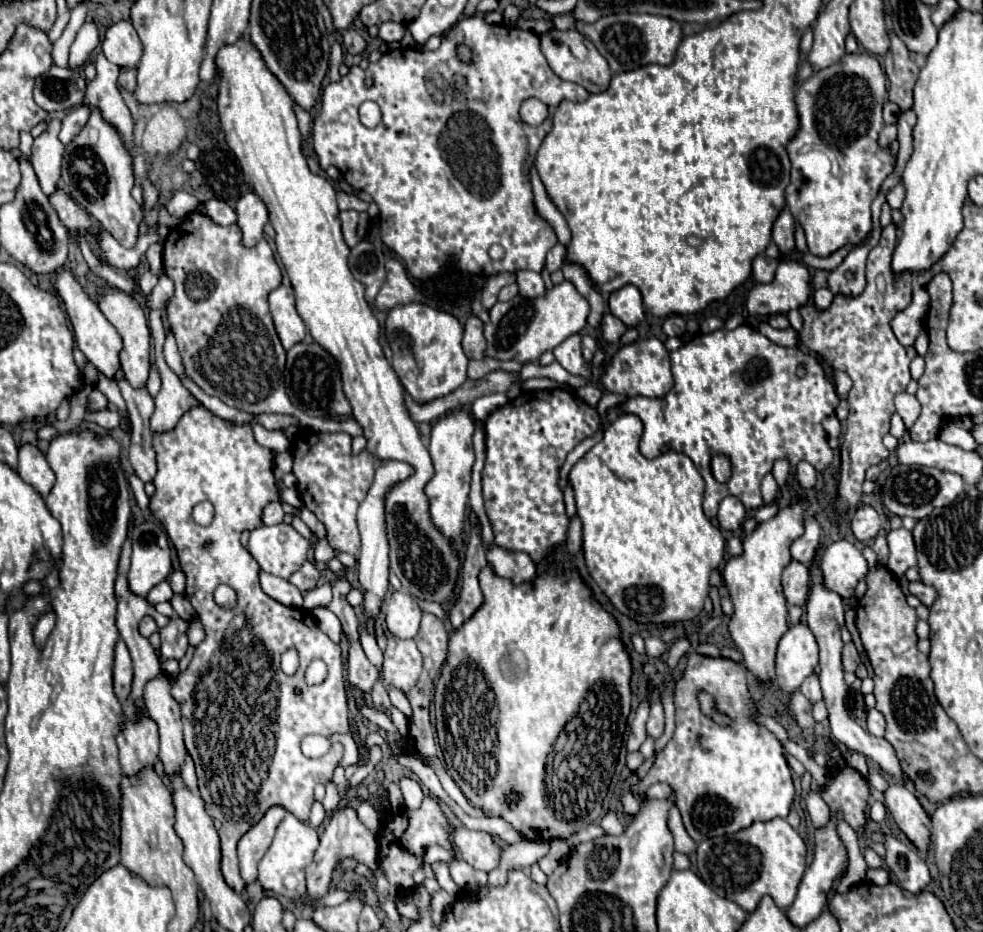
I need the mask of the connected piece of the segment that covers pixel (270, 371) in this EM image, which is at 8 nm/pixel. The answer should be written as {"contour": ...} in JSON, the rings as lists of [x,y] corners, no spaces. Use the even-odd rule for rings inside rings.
{"contour":[[[191,212],[181,220],[179,226],[171,228],[167,234],[167,240],[163,244],[163,270],[175,282],[175,294],[167,304],[167,320],[171,332],[175,334],[179,354],[185,364],[185,372],[207,394],[217,396],[225,404],[251,414],[265,414],[265,412],[293,414],[299,418],[301,428],[309,428],[313,432],[345,430],[351,436],[363,434],[363,428],[355,420],[335,422],[335,420],[313,418],[303,414],[299,408],[291,404],[285,392],[285,380],[283,380],[285,350],[273,328],[273,320],[267,304],[269,292],[281,284],[283,276],[267,240],[259,240],[255,246],[249,248],[243,244],[241,230],[237,224],[219,226],[207,214]]]}

